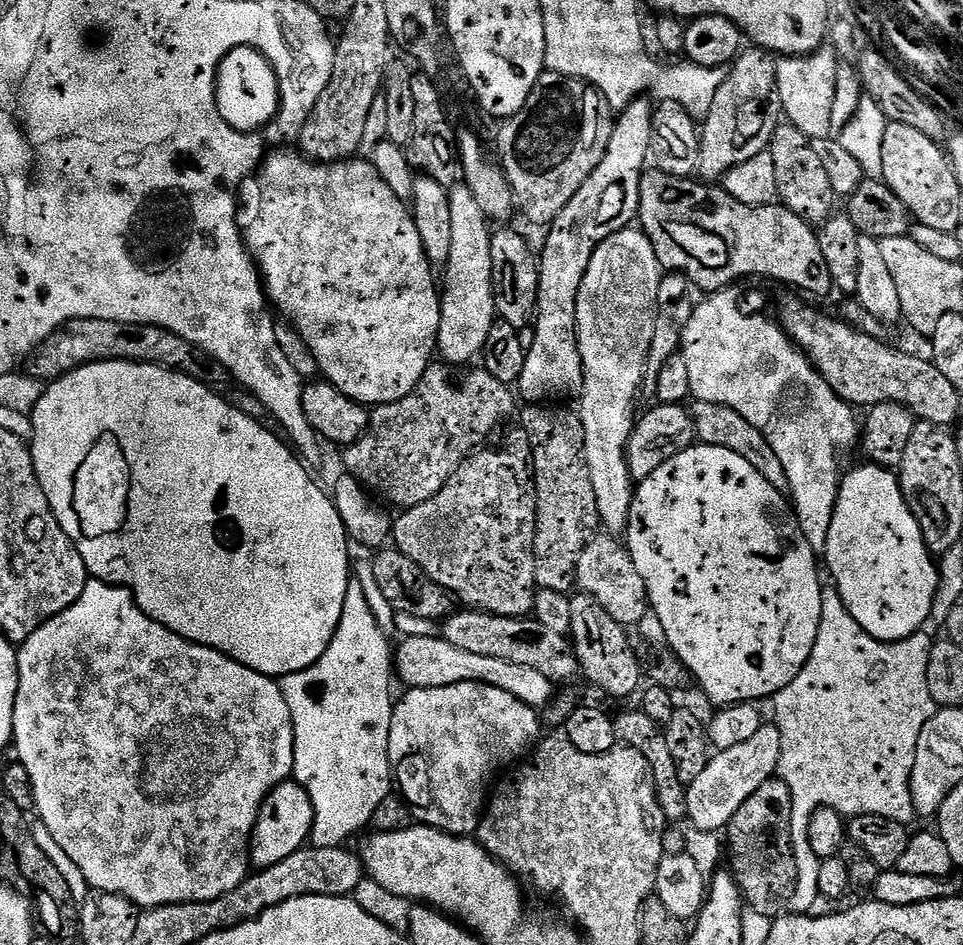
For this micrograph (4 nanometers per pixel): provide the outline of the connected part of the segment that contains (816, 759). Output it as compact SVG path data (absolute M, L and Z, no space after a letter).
M828 586L824 588L824 597L822 598L822 622L818 626L818 638L814 642L814 650L810 654L810 658L806 662L806 666L802 666L802 670L794 678L794 682L790 682L790 686L786 686L781 692L776 693L774 697L774 703L776 703L776 717L774 717L774 723L776 729L780 731L780 750L778 753L778 776L779 779L783 780L784 785L790 790L792 795L792 808L812 808L814 811L818 811L820 808L832 808L834 811L839 812L844 818L853 817L873 817L877 820L895 822L899 825L911 825L911 820L917 819L916 807L912 805L912 795L910 794L910 778L912 777L912 771L914 770L914 758L916 757L916 751L918 750L918 738L922 734L922 730L926 726L926 722L930 722L932 715L938 710L938 704L932 701L932 692L928 689L928 659L932 656L932 640L927 636L927 631L921 630L908 640L906 643L906 648L900 648L899 650L890 650L886 652L884 650L875 649L870 651L864 646L856 648L854 642L857 638L860 638L861 630L860 627L856 625L851 615L849 615L846 610L844 603L842 602L840 595L835 590L835 587Z

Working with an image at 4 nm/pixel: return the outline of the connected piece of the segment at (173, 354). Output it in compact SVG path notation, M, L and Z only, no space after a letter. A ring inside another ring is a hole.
M99 320L80 322L67 330L55 332L47 342L32 353L30 376L43 382L61 380L63 376L82 366L95 364L97 360L110 359L124 360L130 364L153 364L158 368L167 368L169 372L190 376L194 380L205 379L203 364L205 361L198 355L197 349L184 343L182 338L178 338L172 332L164 332L162 336L161 329L151 326L137 328L126 324L109 326ZM160 336L164 338L164 348L156 348L160 344Z

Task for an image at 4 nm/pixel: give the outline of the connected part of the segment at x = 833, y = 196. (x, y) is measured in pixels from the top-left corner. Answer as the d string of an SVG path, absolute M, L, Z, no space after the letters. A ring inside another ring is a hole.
M781 123L776 133L772 135L770 155L776 171L776 191L779 203L813 226L828 220L833 215L832 207L838 203L838 197L809 139L792 124Z

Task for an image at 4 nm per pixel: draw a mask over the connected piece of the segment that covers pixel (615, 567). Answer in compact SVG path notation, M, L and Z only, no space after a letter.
M603 534L597 535L588 543L586 550L582 550L576 563L574 584L577 589L584 591L581 593L601 612L611 618L613 625L625 624L635 629L650 611L648 591L642 582L642 574L638 574L627 547L621 541L619 544Z

